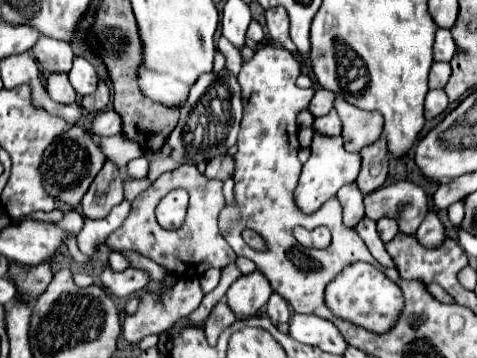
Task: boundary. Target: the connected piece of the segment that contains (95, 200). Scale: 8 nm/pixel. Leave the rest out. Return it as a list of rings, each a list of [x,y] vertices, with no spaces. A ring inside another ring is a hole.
[[[105,162],[101,172],[95,176],[87,194],[81,200],[83,214],[93,220],[103,219],[113,206],[123,202],[123,176],[113,162]]]

